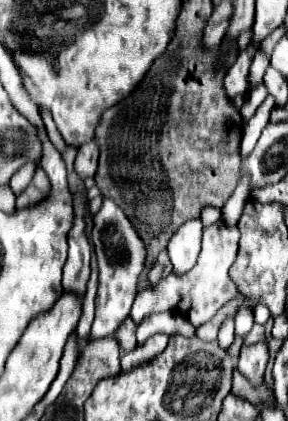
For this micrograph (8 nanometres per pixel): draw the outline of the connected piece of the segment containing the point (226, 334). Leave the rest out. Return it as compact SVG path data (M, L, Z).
M229 318L223 323L218 333L217 340L220 347L226 349L233 343L234 331L235 331L234 318Z

